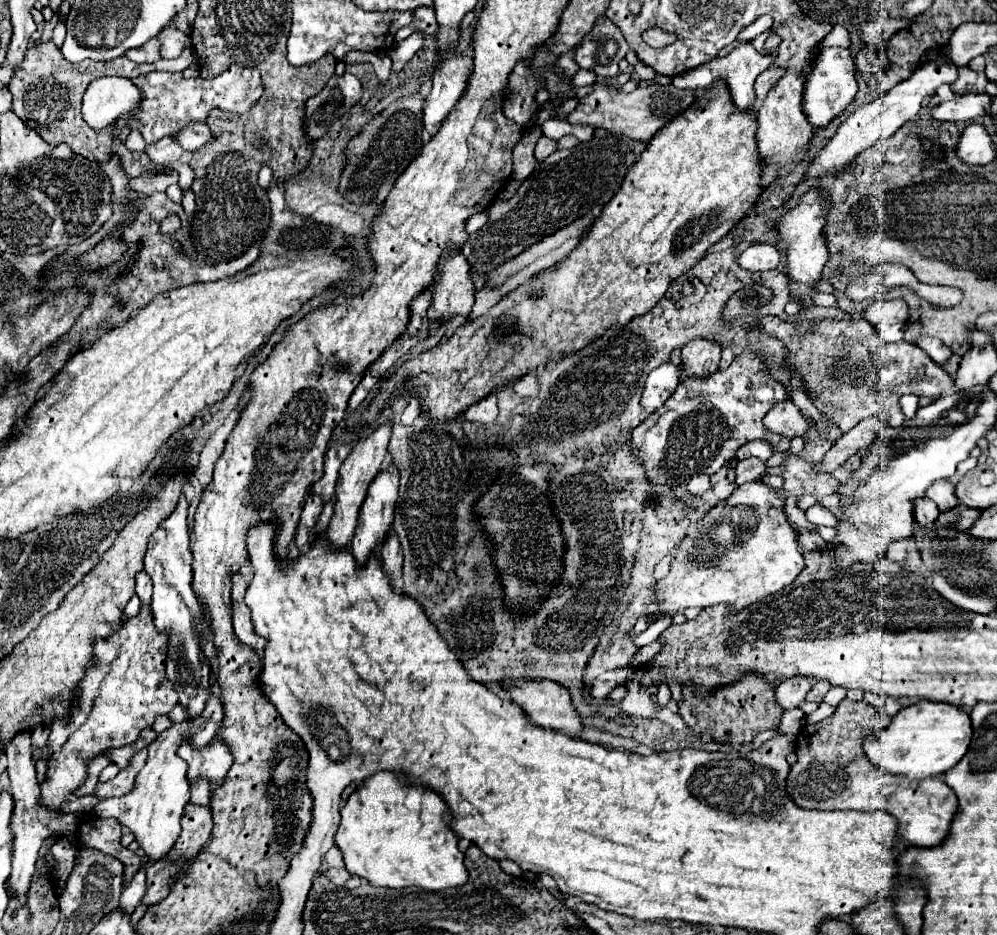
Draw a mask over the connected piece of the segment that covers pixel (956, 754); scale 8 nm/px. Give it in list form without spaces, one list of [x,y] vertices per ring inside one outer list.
[[[917,702],[895,714],[885,730],[863,740],[863,750],[883,770],[893,776],[923,780],[953,768],[971,742],[971,718],[965,710],[943,702]]]

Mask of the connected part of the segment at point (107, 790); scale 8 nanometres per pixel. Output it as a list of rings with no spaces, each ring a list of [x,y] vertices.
[[[143,750],[141,754],[135,754],[135,756],[129,760],[129,764],[127,764],[123,770],[119,770],[119,774],[117,774],[115,778],[97,784],[95,796],[99,796],[99,798],[125,796],[125,794],[133,788],[135,778],[137,778],[137,772],[141,772],[141,768],[145,766],[145,758],[147,758],[145,750]]]

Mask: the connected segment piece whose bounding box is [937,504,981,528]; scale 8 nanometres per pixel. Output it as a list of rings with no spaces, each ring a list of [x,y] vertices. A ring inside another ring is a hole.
[[[959,504],[959,506],[955,506],[955,508],[947,510],[947,512],[941,512],[937,520],[939,520],[939,524],[947,524],[947,522],[955,520],[961,528],[969,528],[977,520],[979,514],[981,514],[981,510],[965,508],[965,504]]]

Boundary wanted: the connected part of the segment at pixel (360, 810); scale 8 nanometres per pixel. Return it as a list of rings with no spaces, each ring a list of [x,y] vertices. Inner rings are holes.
[[[375,772],[365,780],[341,808],[341,824],[335,834],[335,844],[343,852],[345,866],[351,874],[367,878],[373,886],[405,888],[417,886],[425,890],[443,890],[449,886],[461,886],[467,882],[465,856],[459,850],[459,838],[449,828],[453,816],[449,816],[449,806],[437,792],[425,788],[423,784],[405,784],[407,776],[397,776],[397,772]]]

